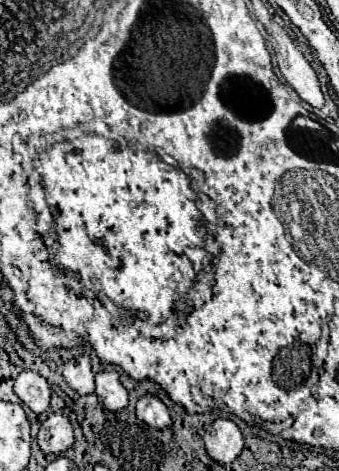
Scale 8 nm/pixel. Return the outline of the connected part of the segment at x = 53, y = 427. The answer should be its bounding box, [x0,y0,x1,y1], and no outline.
[37,413,75,455]

